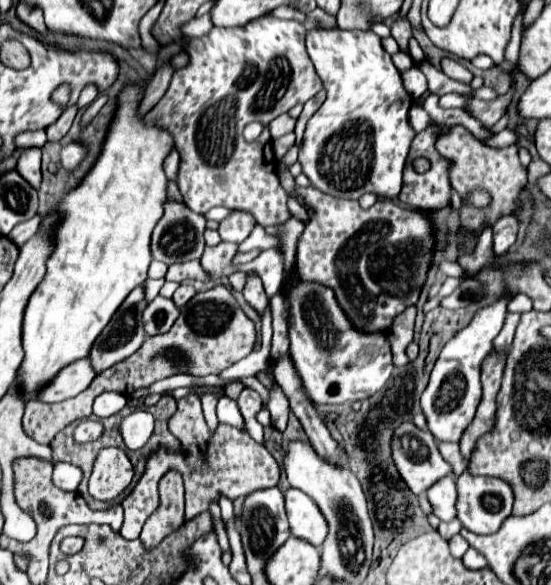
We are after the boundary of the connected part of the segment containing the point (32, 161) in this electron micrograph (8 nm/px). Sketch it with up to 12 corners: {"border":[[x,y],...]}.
{"border":[[23,150],[17,172],[37,190],[41,150]]}

